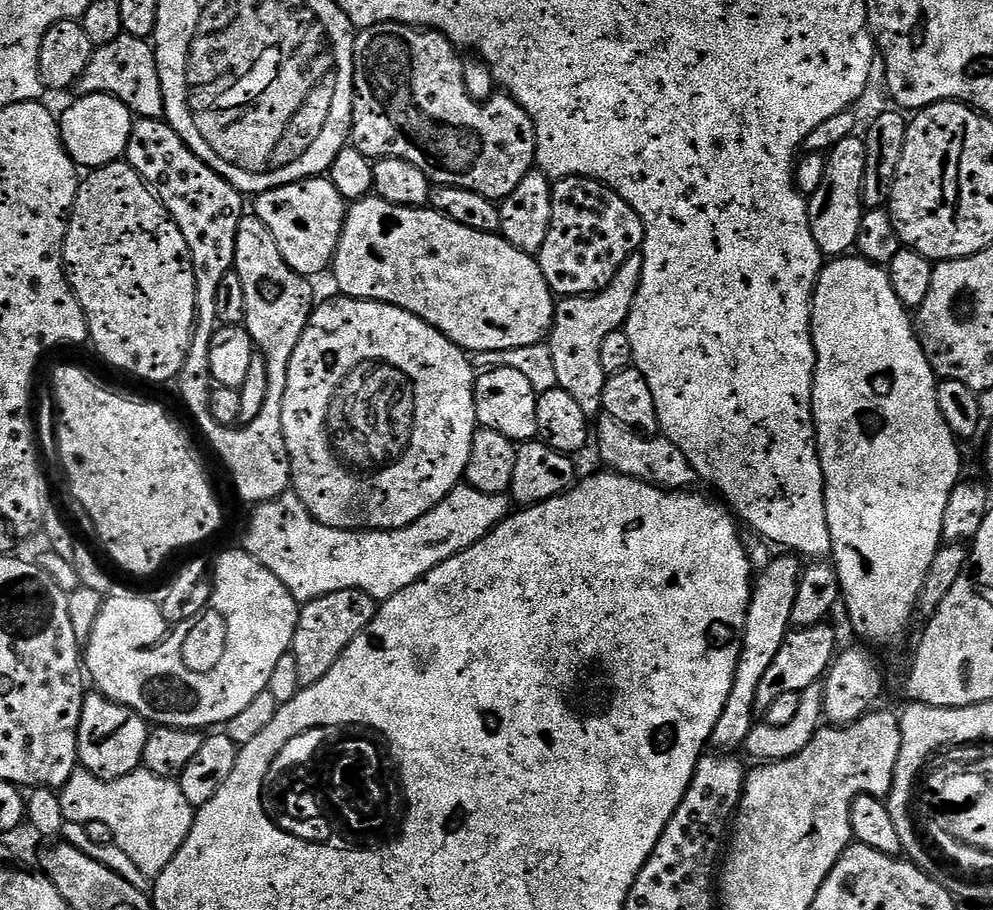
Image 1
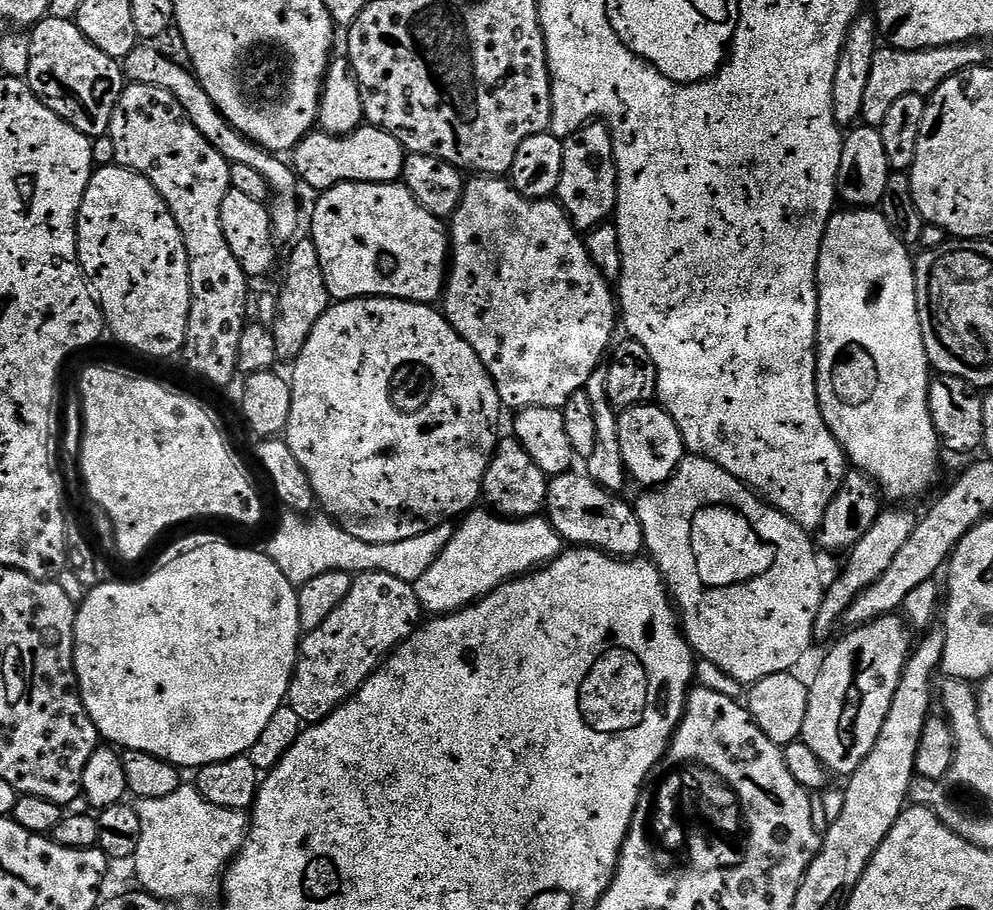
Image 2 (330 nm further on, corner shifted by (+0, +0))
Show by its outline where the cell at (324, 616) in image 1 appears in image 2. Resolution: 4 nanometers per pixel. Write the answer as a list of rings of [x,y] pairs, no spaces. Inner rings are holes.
[[[361,572],[353,579],[350,594],[342,598],[342,602],[312,632],[307,633],[300,641],[300,650],[296,658],[296,668],[292,671],[292,681],[288,687],[287,707],[298,714],[305,724],[317,724],[324,720],[332,711],[344,704],[372,677],[373,672],[384,663],[392,651],[410,634],[415,632],[422,620],[422,609],[418,602],[415,587],[402,578],[394,578],[394,574],[381,572]]]

